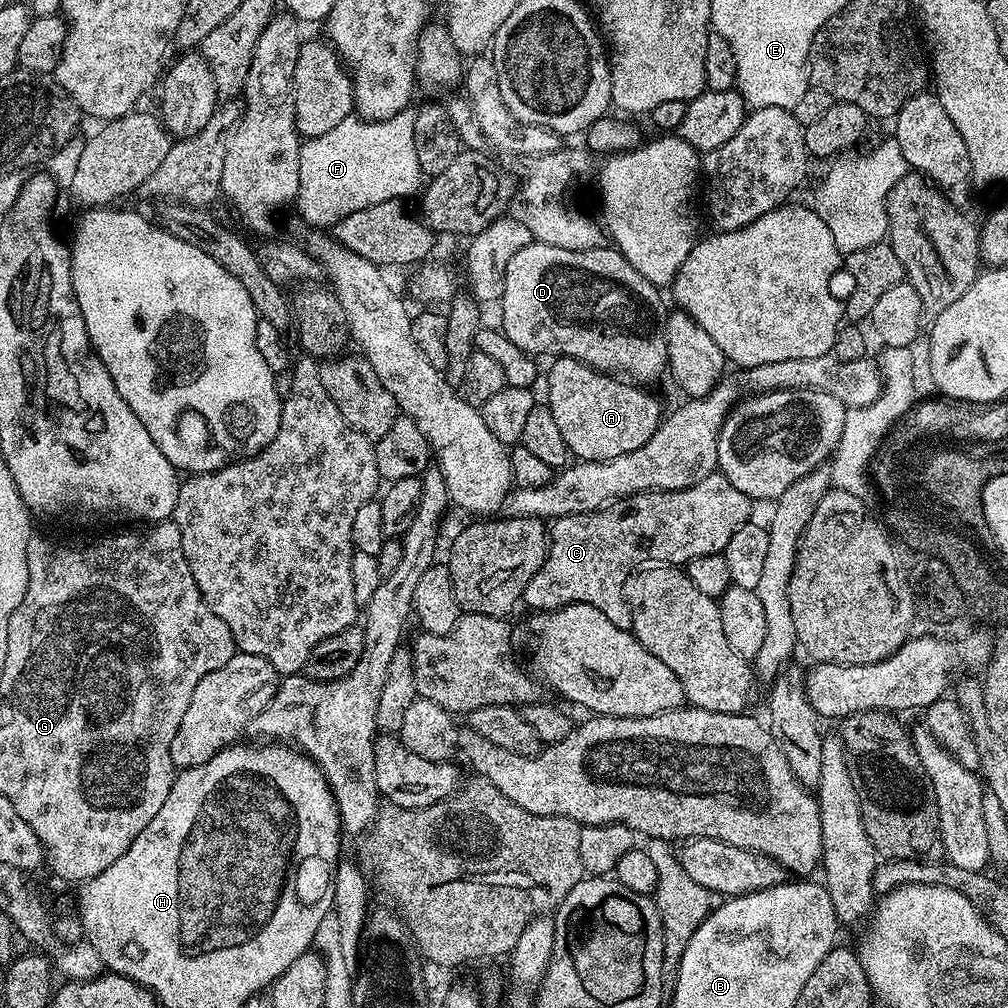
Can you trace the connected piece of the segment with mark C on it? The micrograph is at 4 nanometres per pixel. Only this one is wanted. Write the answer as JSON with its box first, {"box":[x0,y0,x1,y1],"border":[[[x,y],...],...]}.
{"box":[522,471,753,629],"border":[[[714,471],[703,476],[697,484],[691,484],[682,490],[639,492],[627,496],[625,500],[616,500],[607,508],[600,508],[596,512],[558,516],[551,521],[548,553],[538,574],[530,578],[522,597],[523,603],[528,603],[533,613],[553,612],[555,608],[565,608],[568,604],[589,604],[602,610],[602,614],[606,614],[614,626],[631,629],[632,615],[624,600],[624,584],[634,570],[649,562],[660,566],[684,566],[702,554],[723,552],[734,530],[749,523],[751,516],[748,515],[752,508],[753,501],[742,494],[742,490],[733,486],[719,471]]]}

